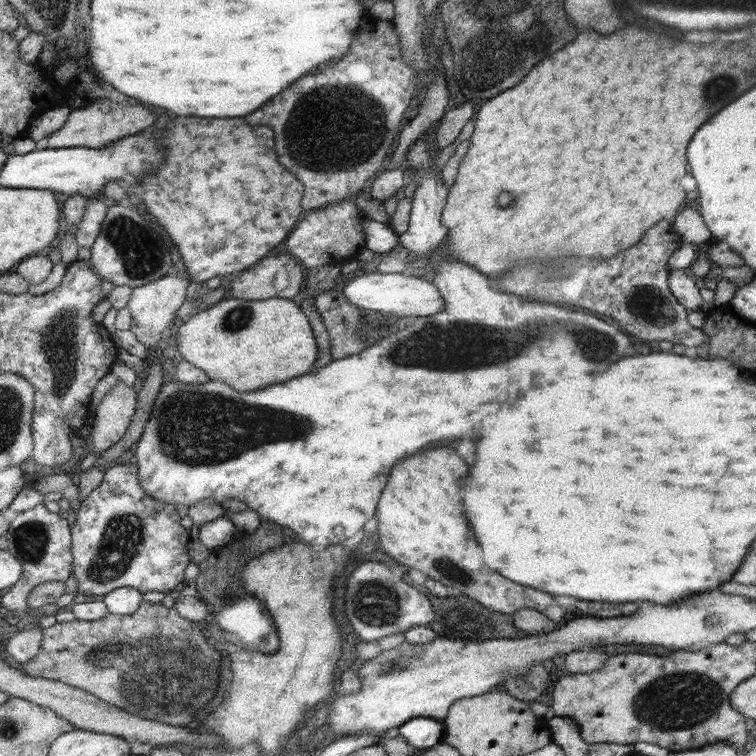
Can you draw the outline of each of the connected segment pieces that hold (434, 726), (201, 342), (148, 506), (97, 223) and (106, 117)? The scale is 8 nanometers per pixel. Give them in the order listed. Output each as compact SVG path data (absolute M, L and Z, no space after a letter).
M418 717L399 726L399 734L412 746L429 749L443 742L445 727L442 721Z
M280 297L221 300L209 309L185 318L184 324L177 330L177 347L184 360L210 374L210 380L230 382L234 390L260 390L264 386L302 376L318 358L316 334L310 328L306 314L292 300Z
M118 461L104 471L104 476L101 484L96 487L86 498L81 502L81 507L78 509L77 519L74 526L71 528L71 554L72 554L72 578L78 580L78 592L87 596L102 596L113 593L115 589L123 587L134 588L140 593L146 592L164 592L170 594L174 588L184 580L184 570L190 564L190 556L188 556L188 546L190 546L190 536L188 532L180 526L180 516L176 512L176 508L172 504L166 504L162 500L150 498L145 490L142 490L140 479L138 478L138 464L130 462L125 464Z
M88 198L86 203L86 210L82 220L78 223L75 238L79 247L91 248L95 243L96 237L100 234L102 223L106 218L108 206L96 199Z
M100 98L96 102L88 104L83 108L75 109L69 116L66 123L58 131L48 136L47 148L106 148L114 142L118 142L125 135L138 134L146 126L152 126L158 116L152 116L142 106L120 106L108 98Z

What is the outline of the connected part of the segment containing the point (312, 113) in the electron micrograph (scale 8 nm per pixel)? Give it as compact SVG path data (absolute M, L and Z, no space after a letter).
M366 13L356 30L354 46L340 62L322 74L300 78L286 94L278 94L262 110L248 114L246 122L268 124L270 120L270 126L278 130L282 166L290 166L290 172L294 170L294 176L305 186L302 207L311 212L348 200L370 176L376 176L414 94L416 72L403 55L394 20Z

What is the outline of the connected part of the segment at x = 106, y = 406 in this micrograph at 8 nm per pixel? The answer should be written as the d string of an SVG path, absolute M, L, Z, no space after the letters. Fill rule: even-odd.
M118 380L105 394L93 416L94 429L85 455L109 450L127 433L126 428L132 424L132 416L137 412L134 389L134 385L126 386Z

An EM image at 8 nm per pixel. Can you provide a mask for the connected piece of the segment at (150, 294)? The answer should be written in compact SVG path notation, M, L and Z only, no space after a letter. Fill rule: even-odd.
M166 275L154 282L133 289L127 308L132 315L132 325L130 330L136 335L136 338L146 347L156 347L162 338L162 332L172 324L176 318L176 312L182 308L186 300L186 286L188 280L183 277Z

